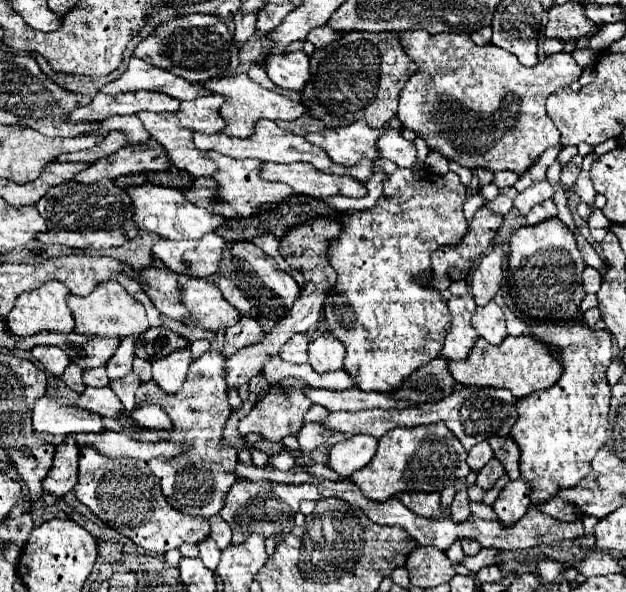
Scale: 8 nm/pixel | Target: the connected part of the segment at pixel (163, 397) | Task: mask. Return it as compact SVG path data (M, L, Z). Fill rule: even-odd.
M207 351L199 359L193 361L193 367L187 373L183 389L179 393L163 393L155 381L141 383L135 395L137 405L159 405L171 419L173 429L145 429L139 427L131 417L117 417L121 425L131 425L135 433L151 431L159 437L159 441L173 441L185 447L185 451L177 457L159 457L151 459L147 465L153 475L159 479L163 495L171 507L187 515L211 517L217 515L223 507L223 493L235 483L235 465L237 453L235 449L223 441L225 421L231 413L227 401L227 381L225 381L225 357L219 351Z

